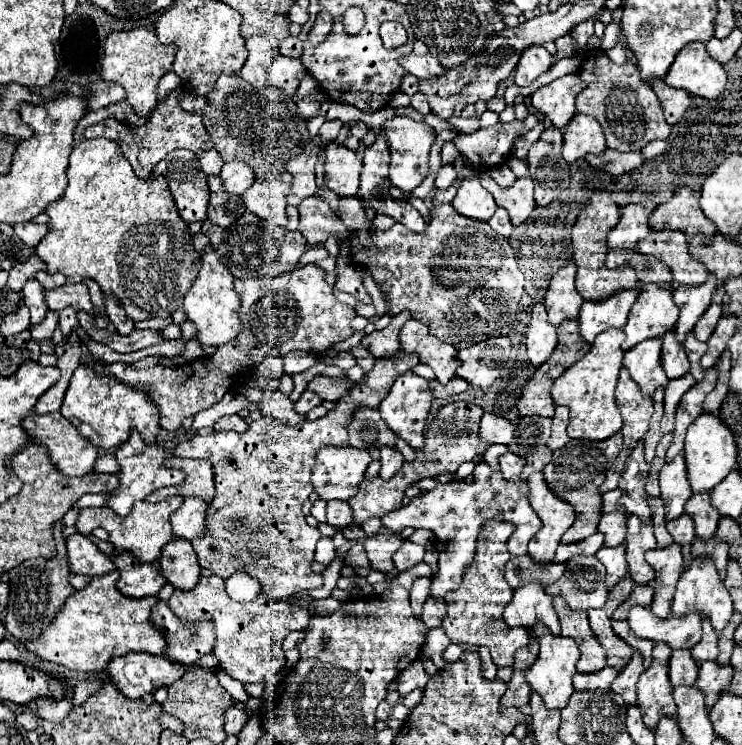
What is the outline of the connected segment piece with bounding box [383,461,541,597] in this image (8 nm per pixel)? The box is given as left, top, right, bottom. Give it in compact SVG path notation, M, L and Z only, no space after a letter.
M483 461L471 473L471 483L453 481L437 485L435 489L427 491L427 495L413 497L409 505L387 513L383 517L383 525L395 533L403 531L405 527L417 527L417 529L427 529L435 535L435 549L439 553L439 575L431 583L431 595L443 597L447 591L455 591L459 587L463 571L473 559L477 533L483 521L495 519L495 521L513 523L515 533L509 539L509 553L511 557L527 553L527 543L541 529L541 519L537 517L537 513L533 513L527 499L527 491L529 487L525 481L513 481L513 483L505 481L501 475L497 475L497 471L493 471Z

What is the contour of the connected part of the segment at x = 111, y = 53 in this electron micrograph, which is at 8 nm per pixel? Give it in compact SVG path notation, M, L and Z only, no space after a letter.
M139 27L133 31L111 33L105 41L105 55L101 61L101 79L113 81L121 85L127 93L127 101L139 117L147 117L153 113L157 105L157 83L165 73L171 71L175 59L173 45L161 45L157 35L147 29Z

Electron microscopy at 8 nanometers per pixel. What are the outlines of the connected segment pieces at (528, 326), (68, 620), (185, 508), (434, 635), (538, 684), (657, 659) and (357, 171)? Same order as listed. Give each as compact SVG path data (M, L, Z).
M537 303L531 311L531 317L527 317L523 337L525 337L529 363L533 367L539 367L553 353L557 345L557 329L549 325L543 303Z
M117 571L93 577L81 591L75 591L65 601L63 609L35 641L25 641L25 647L45 661L87 675L103 671L105 665L109 665L109 659L127 655L131 651L161 655L161 649L165 649L165 639L161 633L157 633L157 629L153 629L150 620L151 611L159 599L129 599L121 595L115 587L117 577Z
M197 497L183 499L183 505L171 517L173 535L179 539L187 539L187 541L201 537L201 533L205 529L205 511L207 511L205 501L197 499Z
M441 627L430 629L428 631L426 644L423 648L424 654L421 655L421 659L431 659L438 670L443 669L447 662L441 659L441 653L443 653L443 649L446 649L450 644L451 640Z
M535 625L533 635L539 639L541 649L539 649L537 661L527 669L525 681L529 683L531 691L541 695L547 709L563 709L567 705L569 697L573 695L571 677L575 675L575 665L579 661L577 643L571 637L553 637L551 633L547 633L547 629L543 625Z
M667 645L653 647L653 663L637 681L637 705L641 707L643 723L655 729L661 717L675 717L677 707L673 705L673 685L669 685L669 657Z
M329 143L325 153L325 185L339 197L355 197L363 169L357 153L349 151L347 147L337 147L335 143Z

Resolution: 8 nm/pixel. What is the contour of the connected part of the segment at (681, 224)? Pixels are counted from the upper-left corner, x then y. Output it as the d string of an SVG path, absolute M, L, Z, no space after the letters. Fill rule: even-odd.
M681 187L673 193L673 197L661 203L651 219L651 229L655 231L683 231L689 235L705 235L705 241L711 241L715 235L713 223L701 213L699 199L693 189Z

